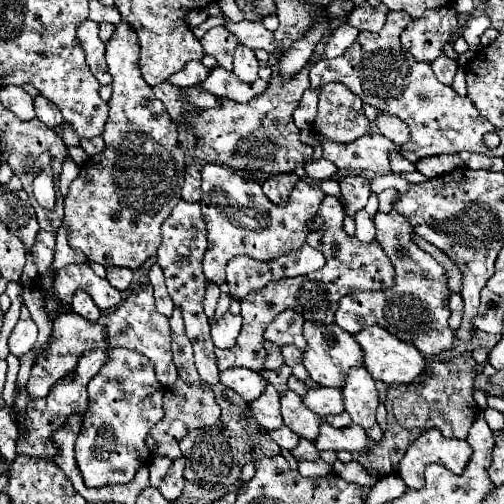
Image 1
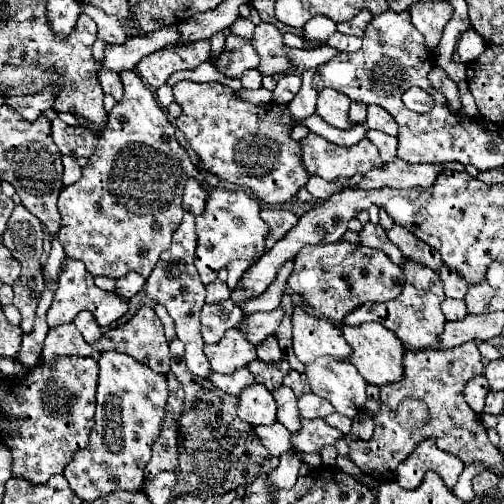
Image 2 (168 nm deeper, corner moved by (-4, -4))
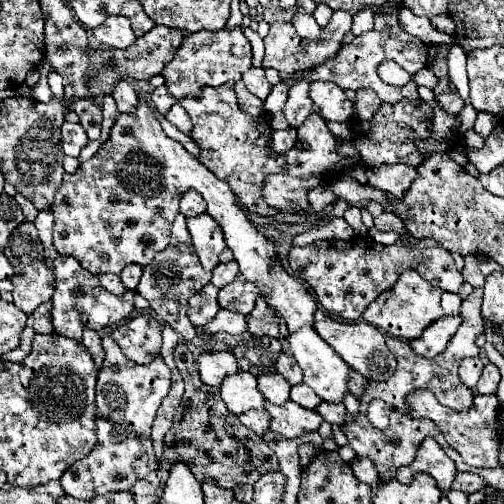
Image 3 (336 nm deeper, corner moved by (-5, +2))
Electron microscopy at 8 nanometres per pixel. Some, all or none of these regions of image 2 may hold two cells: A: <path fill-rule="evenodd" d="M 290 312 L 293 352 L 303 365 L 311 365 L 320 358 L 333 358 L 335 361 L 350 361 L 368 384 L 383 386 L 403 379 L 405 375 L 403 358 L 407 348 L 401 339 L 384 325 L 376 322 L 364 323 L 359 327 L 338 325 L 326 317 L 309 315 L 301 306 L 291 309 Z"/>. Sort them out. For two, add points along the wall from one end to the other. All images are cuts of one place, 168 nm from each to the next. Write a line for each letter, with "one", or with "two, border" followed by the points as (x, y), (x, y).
A: two, border (339, 325), (346, 342), (352, 348), (350, 360)

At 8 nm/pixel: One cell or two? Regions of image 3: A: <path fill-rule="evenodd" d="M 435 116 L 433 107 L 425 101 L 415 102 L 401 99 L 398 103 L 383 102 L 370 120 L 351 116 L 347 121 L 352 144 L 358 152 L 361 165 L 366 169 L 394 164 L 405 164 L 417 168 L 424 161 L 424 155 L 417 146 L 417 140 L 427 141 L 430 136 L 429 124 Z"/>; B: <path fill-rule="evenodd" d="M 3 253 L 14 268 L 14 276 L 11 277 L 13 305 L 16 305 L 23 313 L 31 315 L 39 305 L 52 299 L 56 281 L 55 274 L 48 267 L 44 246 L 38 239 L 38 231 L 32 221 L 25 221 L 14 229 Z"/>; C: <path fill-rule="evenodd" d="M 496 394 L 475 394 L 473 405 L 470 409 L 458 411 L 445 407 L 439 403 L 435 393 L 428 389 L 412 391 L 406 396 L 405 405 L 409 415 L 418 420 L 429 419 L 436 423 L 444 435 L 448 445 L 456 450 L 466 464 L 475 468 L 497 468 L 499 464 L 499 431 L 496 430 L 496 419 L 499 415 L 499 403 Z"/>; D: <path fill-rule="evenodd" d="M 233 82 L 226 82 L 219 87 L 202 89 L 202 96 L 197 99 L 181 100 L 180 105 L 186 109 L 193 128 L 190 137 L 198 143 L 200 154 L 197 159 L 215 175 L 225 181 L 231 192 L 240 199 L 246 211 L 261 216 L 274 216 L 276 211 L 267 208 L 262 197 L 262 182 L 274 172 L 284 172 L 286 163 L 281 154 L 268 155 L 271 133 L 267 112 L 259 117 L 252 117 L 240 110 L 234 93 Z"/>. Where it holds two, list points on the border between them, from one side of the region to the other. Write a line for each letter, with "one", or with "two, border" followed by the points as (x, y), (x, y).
A: one
B: one
C: one
D: one

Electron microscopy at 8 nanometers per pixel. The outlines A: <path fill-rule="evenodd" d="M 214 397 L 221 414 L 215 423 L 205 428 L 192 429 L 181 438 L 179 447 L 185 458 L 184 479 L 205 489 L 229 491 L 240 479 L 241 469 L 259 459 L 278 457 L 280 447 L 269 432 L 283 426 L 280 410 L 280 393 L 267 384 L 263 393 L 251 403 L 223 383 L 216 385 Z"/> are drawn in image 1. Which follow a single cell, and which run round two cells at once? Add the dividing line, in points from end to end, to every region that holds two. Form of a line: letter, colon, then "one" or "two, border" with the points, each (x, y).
A: two, border (249, 403), (248, 409), (250, 413), (268, 432)

